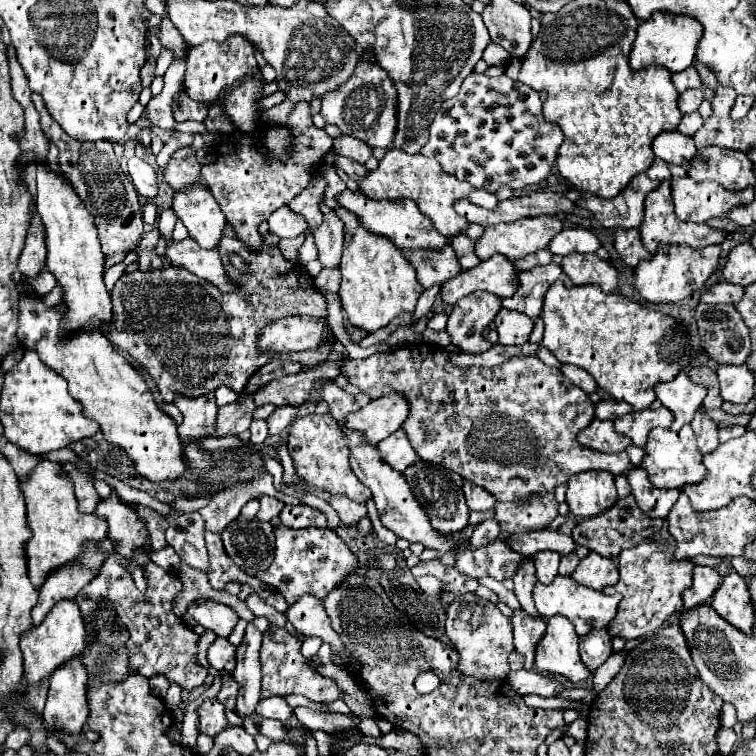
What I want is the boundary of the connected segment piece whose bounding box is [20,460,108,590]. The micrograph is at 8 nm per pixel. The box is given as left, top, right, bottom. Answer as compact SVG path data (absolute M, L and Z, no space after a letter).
M44 460L40 462L34 472L30 474L30 482L22 484L22 492L26 496L26 508L28 508L28 524L34 532L34 538L26 544L26 556L28 556L28 576L34 584L34 588L42 588L42 582L58 568L62 568L68 562L74 562L82 556L84 542L100 544L106 536L106 522L98 518L96 514L80 514L78 502L74 498L72 480L62 474L60 462Z

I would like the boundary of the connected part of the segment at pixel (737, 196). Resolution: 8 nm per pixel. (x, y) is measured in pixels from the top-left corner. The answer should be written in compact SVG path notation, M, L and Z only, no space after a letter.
M688 176L672 178L670 182L674 212L682 222L702 224L726 214L734 206L750 204L754 200L752 188L732 192L714 182L694 182Z

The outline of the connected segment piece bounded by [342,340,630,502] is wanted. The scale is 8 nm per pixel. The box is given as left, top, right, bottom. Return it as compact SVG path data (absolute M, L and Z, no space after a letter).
M418 340L388 352L376 352L364 360L348 358L342 364L342 374L372 398L390 392L406 394L410 414L402 430L416 454L472 480L502 502L528 500L532 492L540 490L552 492L578 472L606 470L618 476L630 466L626 452L598 454L576 440L576 434L594 420L594 404L586 392L574 386L558 368L548 368L538 356L512 356L506 364L494 368L454 368L448 362L448 352L434 350L432 344Z

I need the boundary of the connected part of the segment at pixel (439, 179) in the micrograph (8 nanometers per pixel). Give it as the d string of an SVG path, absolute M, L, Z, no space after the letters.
M390 148L386 152L386 156L378 162L378 168L372 170L368 176L364 176L358 182L358 186L368 198L374 198L374 200L412 198L418 204L418 210L422 214L426 214L432 220L434 228L444 236L454 236L458 230L464 230L468 226L468 222L464 218L460 218L454 210L456 198L466 198L466 200L474 202L476 206L482 206L488 210L498 204L494 194L490 194L486 190L472 188L468 182L462 182L462 180L454 178L452 174L446 174L434 158L426 158L422 154L410 156L398 148Z

